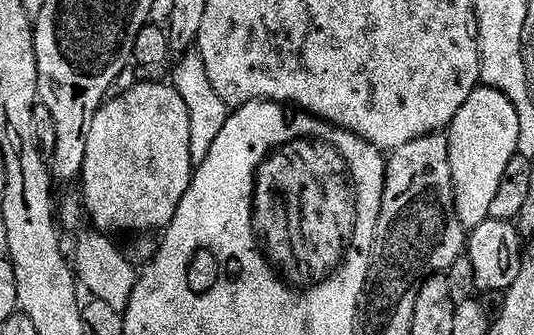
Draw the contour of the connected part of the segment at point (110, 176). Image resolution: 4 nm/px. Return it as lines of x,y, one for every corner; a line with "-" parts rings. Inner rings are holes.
171,83
164,84
136,84
133,88
125,90
121,96
113,95
105,99
96,112
94,122
90,126
90,134
86,138
86,162
82,173
84,180
84,196
82,195
82,204
92,215
92,220
97,229
105,234
117,234
116,232
136,232
132,234
152,234
157,230
163,230
168,227
168,223
174,218
182,198
192,181
194,165
190,158
190,110
186,110
186,102
182,102
182,94
172,87

